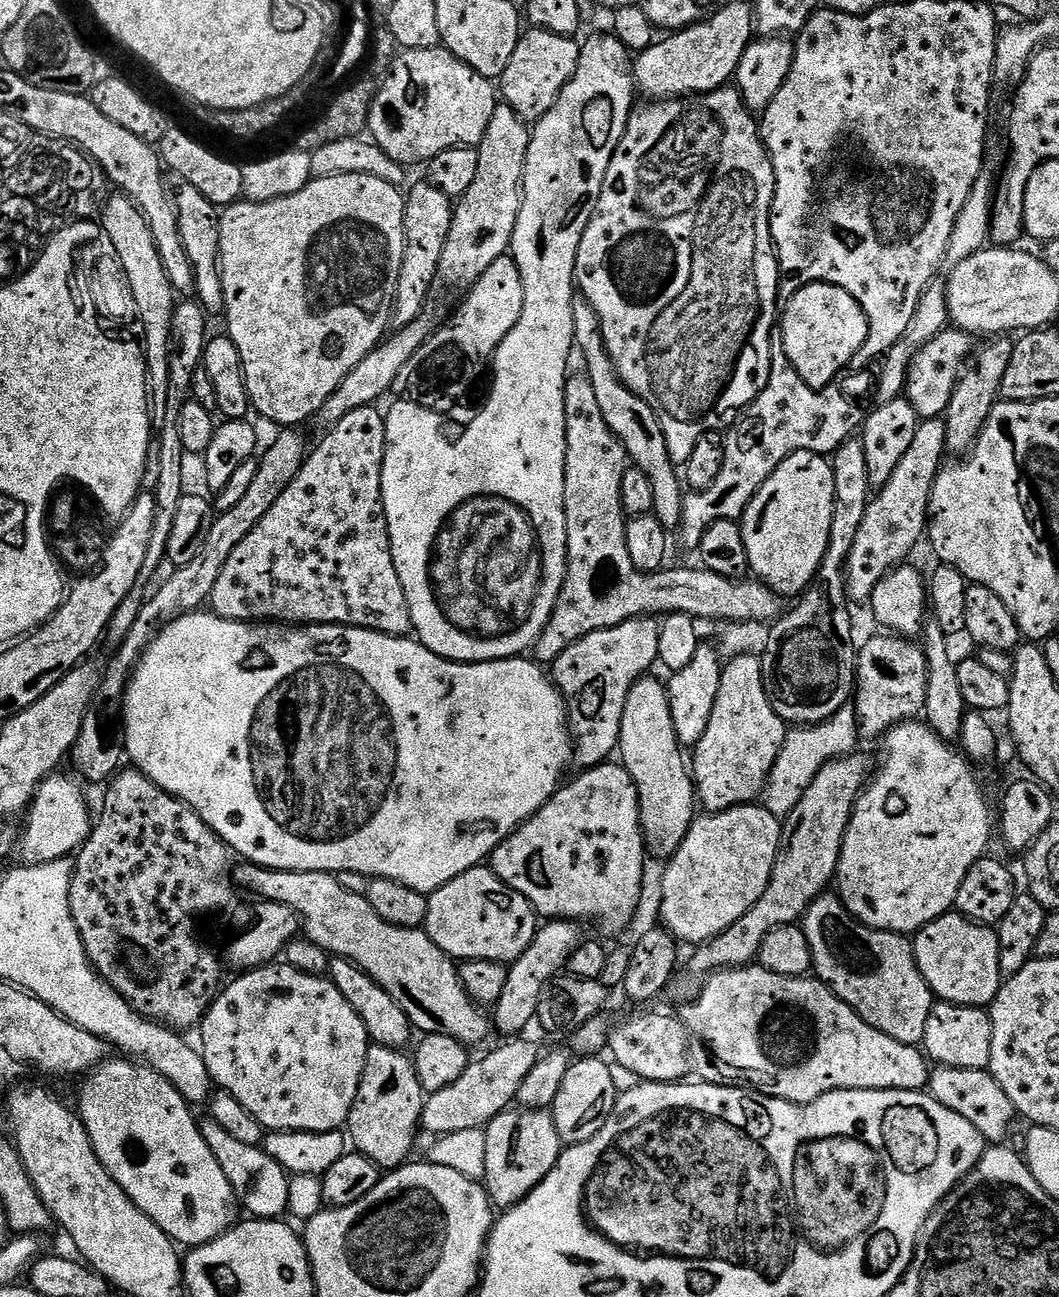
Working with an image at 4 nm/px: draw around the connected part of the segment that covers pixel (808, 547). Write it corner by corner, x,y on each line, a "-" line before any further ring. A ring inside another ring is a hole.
792,452
786,457
781,464
774,470
774,474
770,474
770,478
766,478
766,482
758,490
758,494
754,494
754,498
746,506
742,517
740,529
742,530
742,538
746,542
746,554
748,555
748,566
751,575
755,577
759,583
767,586
769,590
776,593
781,598
793,596
799,597
801,594
808,591
812,587
812,581
820,572
822,566
822,558
828,549
830,542
830,522
834,514
834,470
832,469
829,457
818,452

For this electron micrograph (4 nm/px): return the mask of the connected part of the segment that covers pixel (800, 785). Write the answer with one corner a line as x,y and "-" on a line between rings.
855,707
839,708
825,724
800,726
789,731
784,738
784,745
778,754
775,766
768,776
766,791
763,793
763,803
775,816
787,818
798,806
800,799
819,771
832,760
855,753
858,729
856,726

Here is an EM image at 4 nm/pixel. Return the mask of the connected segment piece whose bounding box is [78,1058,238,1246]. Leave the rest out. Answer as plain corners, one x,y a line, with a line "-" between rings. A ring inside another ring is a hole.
113,1058
107,1064
100,1065
99,1068
95,1069
85,1079
89,1080
85,1082
84,1089
80,1092
78,1115
81,1122
86,1126
88,1137
96,1151
96,1157
102,1162
102,1166
106,1166
106,1170
114,1178
114,1182
118,1182
118,1186
122,1186
122,1190
136,1203
138,1210
145,1212
177,1245
183,1246
183,1244
188,1244
187,1246
199,1246
209,1244
211,1240
218,1239
223,1232
227,1232
229,1228
237,1223
238,1217
236,1217
236,1212
238,1213
238,1201
234,1190
230,1186
226,1174
222,1174
222,1166
218,1166
218,1158
214,1158
210,1146
204,1141
204,1136
200,1133
197,1117
192,1117
193,1109
190,1107
188,1101
182,1098
182,1094
178,1094
176,1087
166,1077
155,1072
153,1068
147,1067
140,1062
133,1062
128,1058
122,1059
126,1060

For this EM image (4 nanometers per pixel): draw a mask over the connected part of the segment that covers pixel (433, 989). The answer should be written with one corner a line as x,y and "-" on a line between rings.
247,862
241,865
241,868
239,865
234,872
235,883
241,889
242,887
249,888
250,891
264,896
260,898
265,901
285,904
295,910
302,921
303,935
313,944
322,946
333,957
358,965
375,984
382,986
382,990
386,990
386,994
390,994
390,998
394,998
394,1002
398,1002
398,1006
402,1006
402,1010
408,1016
408,1021
417,1033
446,1034
466,1046
473,1046
472,1044
482,1043
487,1038
488,1031
490,1033
493,1031
494,1024
489,1013
487,1016
484,1013
487,1011
470,998
470,994
464,988
464,983
460,981
457,961
447,956
428,937
427,932
418,928
394,926
378,918
378,914
374,914
374,906
370,906
367,895
352,894
331,872
283,872
273,868
258,868

